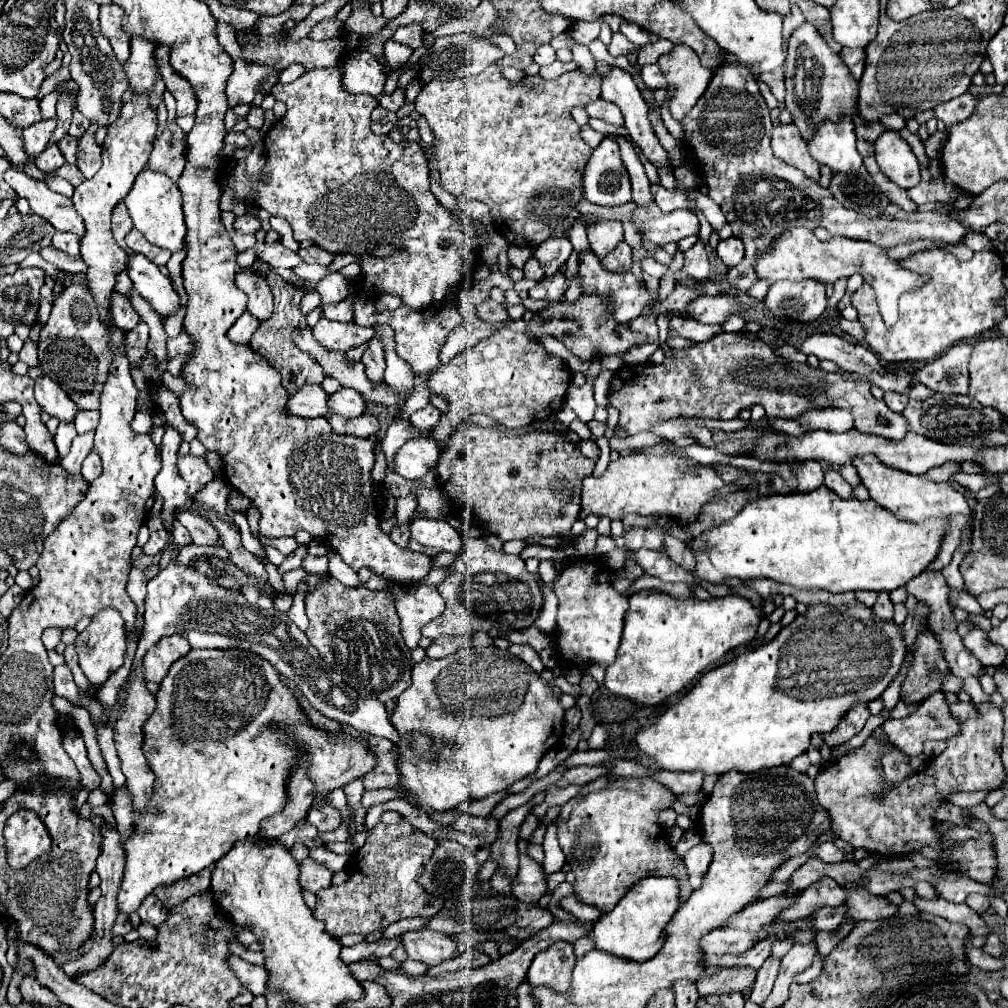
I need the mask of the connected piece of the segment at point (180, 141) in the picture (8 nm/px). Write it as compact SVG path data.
M167 124L163 136L155 142L153 152L149 156L147 166L153 170L161 170L161 174L169 176L173 184L177 184L183 168L185 168L185 134L177 124Z

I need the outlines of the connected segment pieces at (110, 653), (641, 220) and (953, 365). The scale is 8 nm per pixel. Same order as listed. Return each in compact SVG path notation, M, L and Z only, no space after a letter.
M105 608L103 612L99 612L93 618L93 622L77 636L75 648L77 648L77 656L79 656L79 666L81 666L83 674L87 676L87 680L91 682L91 686L101 688L105 684L105 680L117 668L123 666L125 646L127 646L127 636L125 636L125 628L123 628L123 618L119 616L119 612L115 612L115 608Z
M657 204L647 210L635 210L635 224L643 240L655 242L659 246L667 242L679 242L685 236L699 234L699 220L691 210L673 210L663 214Z
M957 344L943 356L927 362L915 372L915 378L931 390L943 394L967 394L969 390L969 356L973 348L969 344Z

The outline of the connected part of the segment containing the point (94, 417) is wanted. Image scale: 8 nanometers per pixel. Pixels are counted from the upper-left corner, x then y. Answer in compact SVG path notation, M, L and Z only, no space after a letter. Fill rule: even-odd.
M81 410L75 420L73 420L73 426L77 428L79 434L85 434L85 432L95 432L99 424L99 412L97 410Z

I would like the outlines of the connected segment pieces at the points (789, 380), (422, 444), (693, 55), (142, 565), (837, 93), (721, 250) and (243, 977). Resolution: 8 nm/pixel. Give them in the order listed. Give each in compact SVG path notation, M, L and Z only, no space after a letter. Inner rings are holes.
M721 332L693 348L677 350L673 356L665 356L665 362L659 366L651 362L623 366L611 382L609 402L621 412L619 424L627 434L649 430L651 424L677 416L731 420L743 408L755 404L761 404L767 416L773 418L793 418L821 406L847 408L855 418L855 428L861 432L889 440L903 440L909 434L903 414L893 412L883 400L873 398L867 382L851 382L843 380L841 372L829 374L809 364L787 362L763 340L743 338L737 332Z
M413 438L405 442L395 456L395 472L407 480L419 480L435 468L439 460L439 444L433 438Z
M685 44L674 45L673 50L661 56L657 64L661 66L661 72L673 88L673 96L669 102L671 114L675 120L681 120L705 92L713 70L705 68L697 52L693 52L693 48Z
M159 552L159 554L155 556L147 556L144 554L139 554L138 556L135 556L136 559L133 560L133 554L132 554L132 564L141 570L144 570L148 566L158 563L161 559L161 556L162 552Z
M803 22L793 34L789 36L787 46L787 60L785 60L785 108L793 116L793 124L799 128L801 138L809 142L817 126L825 120L841 122L841 118L859 120L857 112L857 90L859 84L845 68L839 54L835 54L825 38L817 32L817 28L809 22Z
M735 236L721 240L717 246L717 256L723 260L725 266L737 266L743 260L743 242Z
M231 956L229 966L237 974L237 978L241 980L241 984L245 988L249 988L257 996L265 994L265 988L267 988L267 982L269 982L269 970L265 966L249 964L249 962L241 960L239 956Z

